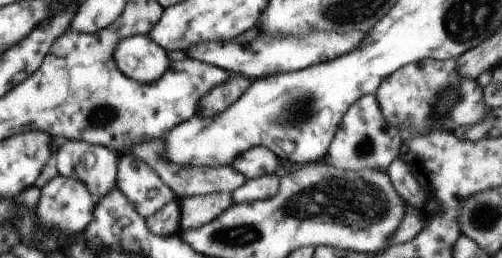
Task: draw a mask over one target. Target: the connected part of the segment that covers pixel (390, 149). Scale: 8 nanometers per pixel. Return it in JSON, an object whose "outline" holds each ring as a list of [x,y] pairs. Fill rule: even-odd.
{"outline":[[[372,93],[355,101],[350,111],[346,111],[328,148],[326,159],[323,158],[322,161],[343,170],[360,171],[366,168],[378,168],[386,172],[387,167],[401,153],[400,147],[403,143],[399,129],[390,125],[382,115],[376,95]]]}

